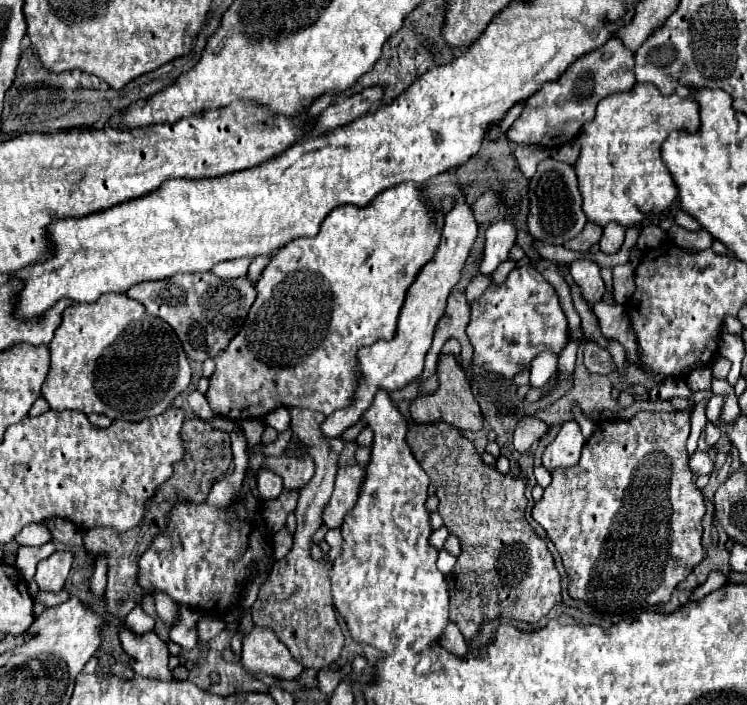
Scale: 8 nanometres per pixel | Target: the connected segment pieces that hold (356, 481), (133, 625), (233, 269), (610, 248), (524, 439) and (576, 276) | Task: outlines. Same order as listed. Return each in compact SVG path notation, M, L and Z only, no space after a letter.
M355 464L347 468L339 468L337 478L335 478L335 490L333 496L323 510L323 522L327 528L341 528L343 516L347 516L353 510L353 504L357 502L359 488L365 480L365 470Z
M137 604L137 606L127 614L125 624L127 624L133 632L149 632L149 630L153 630L155 620L153 620L151 616L147 616L147 614L141 610L141 606Z
M231 260L231 262L221 262L217 264L217 268L213 268L213 274L217 278L223 278L223 280L233 280L233 278L241 278L247 274L247 266L251 264L251 260Z
M607 224L603 228L603 236L599 240L601 252L615 254L623 246L623 240L625 240L625 228L621 224Z
M525 416L517 424L517 428L513 432L513 446L515 446L515 450L517 452L527 452L531 448L531 444L535 440L539 440L545 432L547 432L547 424L545 422L537 420L533 416Z
M579 258L579 260L571 262L569 270L571 270L573 280L581 288L583 298L589 304L601 300L601 296L605 292L605 284L603 284L603 278L599 274L599 264L597 262L593 262L589 258Z

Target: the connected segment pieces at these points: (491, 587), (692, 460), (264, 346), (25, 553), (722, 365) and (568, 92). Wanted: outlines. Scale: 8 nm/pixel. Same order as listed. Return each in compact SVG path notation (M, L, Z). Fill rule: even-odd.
M413 424L407 430L407 444L411 446L415 460L429 476L431 486L435 486L435 496L439 498L437 512L441 514L443 524L447 526L449 534L457 536L461 542L461 556L457 558L453 572L447 576L451 622L459 626L465 640L475 638L483 620L511 618L539 622L555 604L561 602L561 584L547 544L525 520L525 482L511 474L501 474L495 466L487 466L477 454L475 446L449 424Z
M695 450L693 456L689 456L689 470L695 474L695 476L703 476L703 474L711 474L715 468L715 464L711 462L711 458L707 456L707 452L701 452L701 450Z
M399 184L397 188L389 188L389 192L381 192L381 196L377 196L377 200L373 200L373 204L369 204L369 208L357 208L357 206L341 206L337 210L333 210L321 224L321 230L317 236L313 238L301 238L301 240L293 240L291 244L287 244L285 248L281 248L277 254L273 254L273 258L269 260L269 264L265 266L261 278L257 280L255 288L257 288L257 298L253 302L253 306L249 308L249 314L241 326L241 330L231 338L229 346L225 350L221 350L213 360L215 360L215 372L209 378L209 390L205 394L211 410L219 416L225 416L233 422L239 420L249 420L249 418L263 418L271 412L275 412L277 408L285 406L285 408L307 408L313 412L321 412L325 416L331 416L335 410L341 408L349 408L353 402L353 396L357 392L361 374L359 374L359 364L357 364L357 352L363 346L373 344L375 340L391 340L395 336L397 330L397 318L399 318L399 310L403 306L405 300L405 292L407 288L413 284L417 272L433 258L435 248L439 244L439 226L441 222L437 222L437 218L431 216L429 208L423 202L421 196L421 186L419 184ZM295 274L315 274L321 278L289 278Z
M47 542L39 548L33 548L33 546L21 546L19 552L17 552L17 570L21 572L21 576L25 580L31 580L33 574L35 574L35 568L41 560L49 558L49 554L55 552L55 544L53 542Z
M719 358L715 364L713 364L713 376L715 378L721 378L721 380L727 380L727 374L729 374L729 368L731 368L731 362L727 358Z
M611 38L601 48L577 58L557 80L545 82L543 88L525 102L521 116L511 124L505 136L515 144L559 148L575 140L583 124L593 120L595 106L599 100L617 92L627 92L633 86L633 52L623 48L617 38Z

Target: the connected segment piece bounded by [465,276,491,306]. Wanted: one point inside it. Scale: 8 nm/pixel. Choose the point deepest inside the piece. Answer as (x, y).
(479, 284)

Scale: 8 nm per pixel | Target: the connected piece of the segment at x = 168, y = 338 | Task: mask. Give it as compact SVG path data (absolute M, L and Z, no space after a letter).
M105 294L93 304L73 304L65 308L61 326L49 344L51 366L43 382L43 398L53 410L75 410L103 414L111 420L139 422L163 414L171 402L189 386L191 368L177 334L159 318L145 312L145 306L125 294Z

